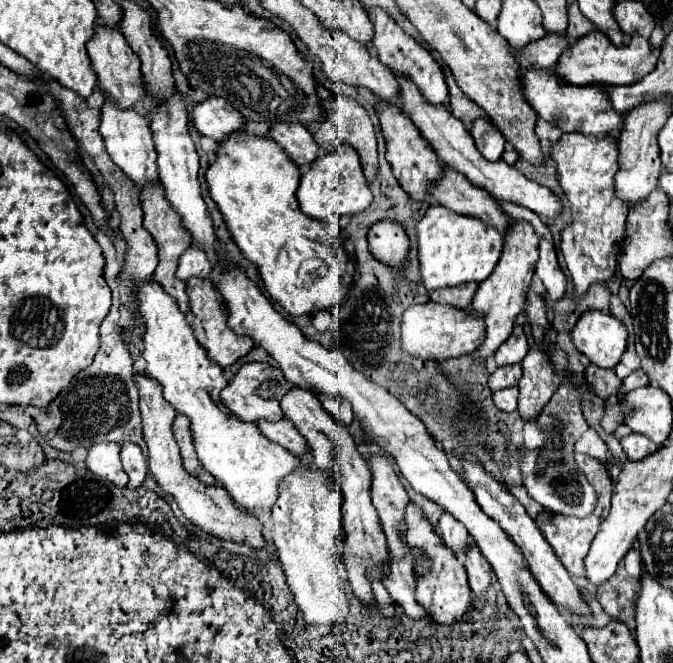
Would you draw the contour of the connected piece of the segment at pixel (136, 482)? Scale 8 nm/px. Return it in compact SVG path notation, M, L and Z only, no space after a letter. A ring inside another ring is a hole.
M122 442L120 444L120 458L122 458L122 466L124 472L128 474L128 488L138 488L144 478L146 478L146 470L148 470L148 462L142 456L140 446L136 446L134 442Z

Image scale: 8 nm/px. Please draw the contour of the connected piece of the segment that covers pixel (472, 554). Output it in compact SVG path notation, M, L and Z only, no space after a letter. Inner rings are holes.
M472 544L472 550L468 550L468 554L464 556L464 568L468 572L468 582L470 582L472 592L484 592L490 586L492 568L488 566L480 550L476 550L474 544Z

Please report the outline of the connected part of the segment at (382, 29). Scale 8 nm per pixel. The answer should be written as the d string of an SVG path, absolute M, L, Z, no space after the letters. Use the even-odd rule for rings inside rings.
M368 10L368 14L370 14L372 26L374 26L372 48L376 50L380 62L384 62L390 68L398 68L398 72L402 72L402 74L408 74L408 78L412 78L412 82L416 82L420 92L432 104L446 104L446 100L448 100L448 86L444 82L442 66L434 60L432 52L428 48L424 48L422 44L418 44L400 26L396 26L396 22L392 22L392 18L388 18L388 14L384 14L384 10Z

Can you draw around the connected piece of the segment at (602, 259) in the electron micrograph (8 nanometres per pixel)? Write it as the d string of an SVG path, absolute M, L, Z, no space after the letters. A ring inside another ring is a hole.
M562 134L562 138L552 146L550 154L558 166L560 186L564 188L572 206L572 224L562 232L562 254L570 270L576 296L582 298L594 282L610 280L616 270L618 246L624 238L628 206L616 198L614 190L618 146L616 142L608 142L608 138Z

